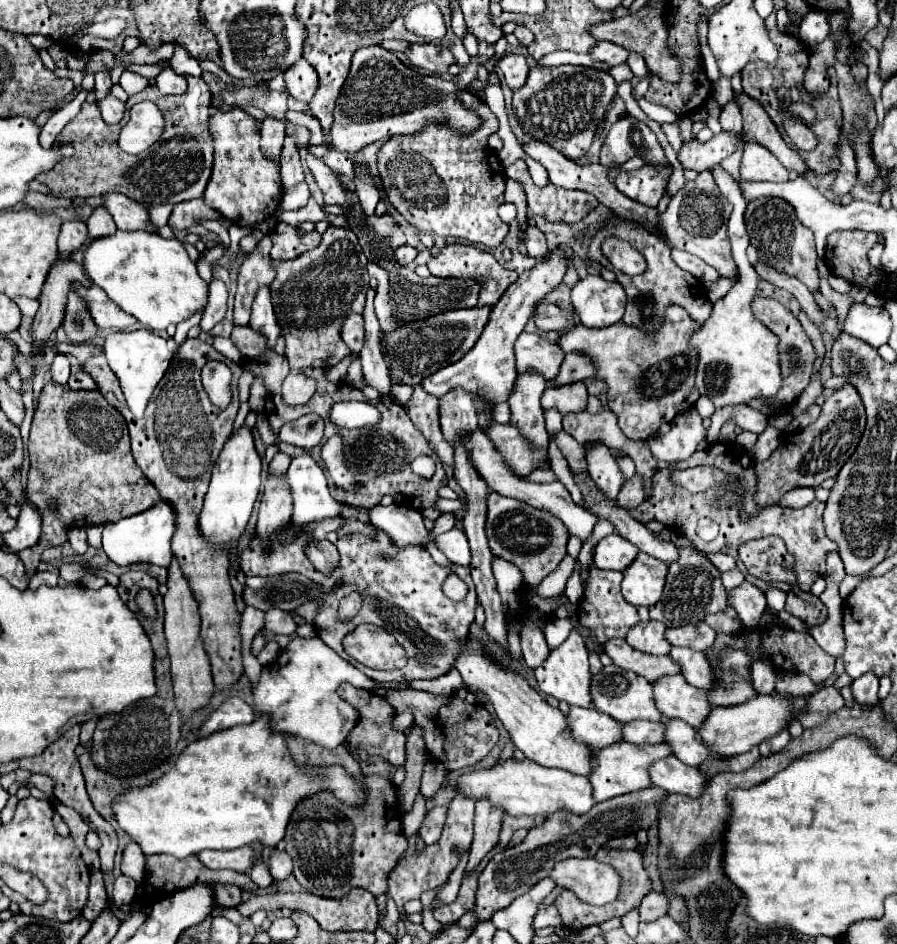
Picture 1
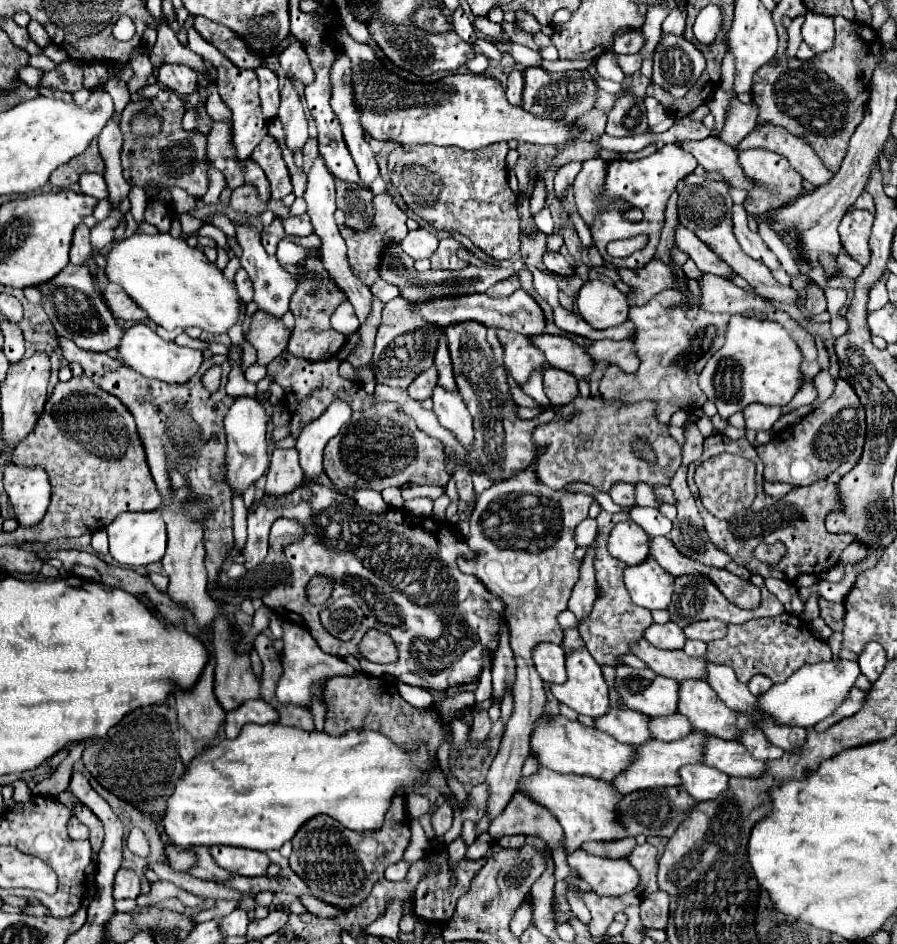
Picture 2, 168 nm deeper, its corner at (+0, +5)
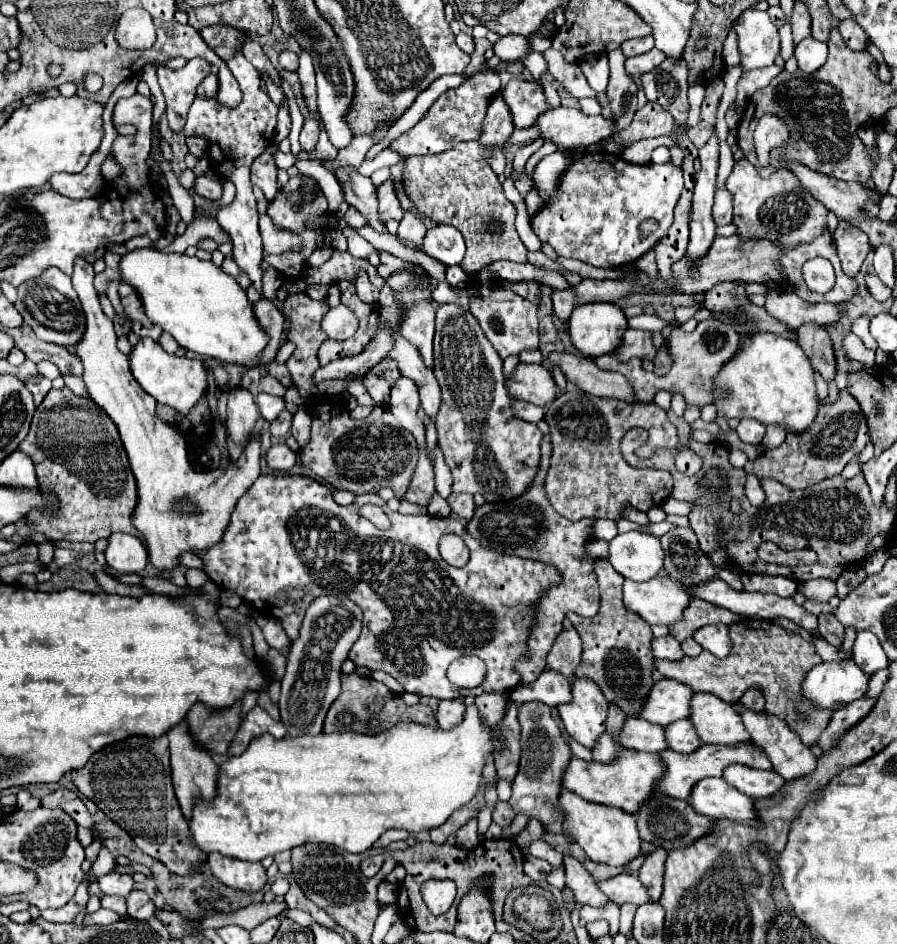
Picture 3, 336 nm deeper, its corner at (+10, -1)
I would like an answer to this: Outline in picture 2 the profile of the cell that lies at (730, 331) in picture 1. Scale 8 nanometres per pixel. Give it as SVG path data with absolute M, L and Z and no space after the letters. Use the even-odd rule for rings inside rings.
M732 315L726 327L726 341L702 369L698 385L718 407L718 415L724 419L736 411L742 411L750 403L788 405L802 385L800 361L802 353L782 325L744 315ZM736 377L740 377L740 387L736 387Z

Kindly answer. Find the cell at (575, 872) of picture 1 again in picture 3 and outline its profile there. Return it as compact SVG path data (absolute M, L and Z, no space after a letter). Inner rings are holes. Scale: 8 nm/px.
M620 873L612 879L600 881L598 887L608 895L610 901L622 905L622 903L634 903L634 905L644 905L652 903L652 897L648 897L648 889L640 883L638 877Z

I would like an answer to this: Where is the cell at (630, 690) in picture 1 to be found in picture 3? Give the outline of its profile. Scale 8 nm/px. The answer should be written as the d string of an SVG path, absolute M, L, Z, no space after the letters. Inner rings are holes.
M662 679L652 687L648 705L644 705L642 717L656 725L670 725L678 719L690 717L690 699L694 691L674 679Z

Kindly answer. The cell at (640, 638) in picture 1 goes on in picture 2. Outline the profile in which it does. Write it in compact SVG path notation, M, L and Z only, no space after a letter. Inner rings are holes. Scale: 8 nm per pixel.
M668 621L664 625L652 623L644 631L644 639L658 649L682 649L684 643L686 643L682 629L674 621Z

